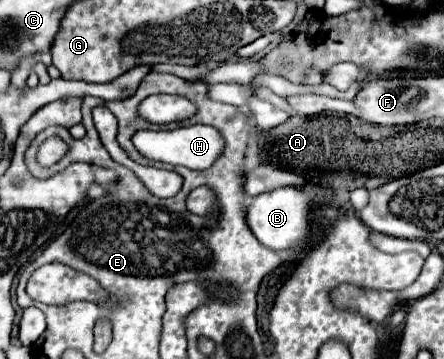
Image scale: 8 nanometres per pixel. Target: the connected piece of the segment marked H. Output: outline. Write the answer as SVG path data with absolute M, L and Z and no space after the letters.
M189 125L189 127L179 127L175 131L161 131L161 133L139 130L134 134L132 141L142 155L153 161L183 165L183 167L197 169L197 171L209 169L221 157L223 149L225 149L225 139L211 125Z

